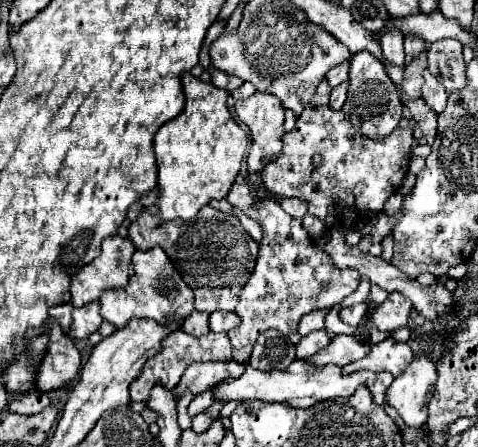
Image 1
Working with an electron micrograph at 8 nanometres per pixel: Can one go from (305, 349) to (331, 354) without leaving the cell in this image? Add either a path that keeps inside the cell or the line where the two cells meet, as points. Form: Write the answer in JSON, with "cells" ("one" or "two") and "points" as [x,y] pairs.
{"cells":"two","points":[[307,360],[327,347],[330,339]]}

